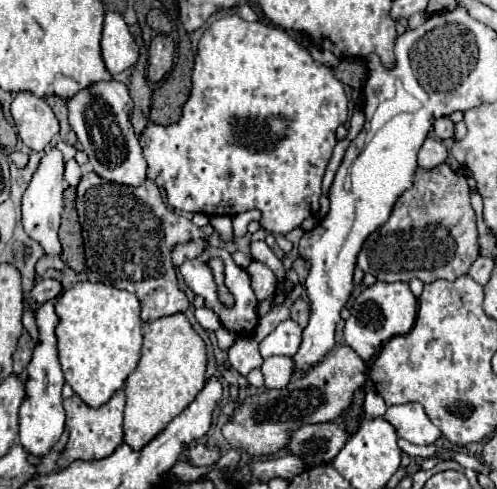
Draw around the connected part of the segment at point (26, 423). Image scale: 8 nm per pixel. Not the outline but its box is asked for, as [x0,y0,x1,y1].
[18,300,64,466]

